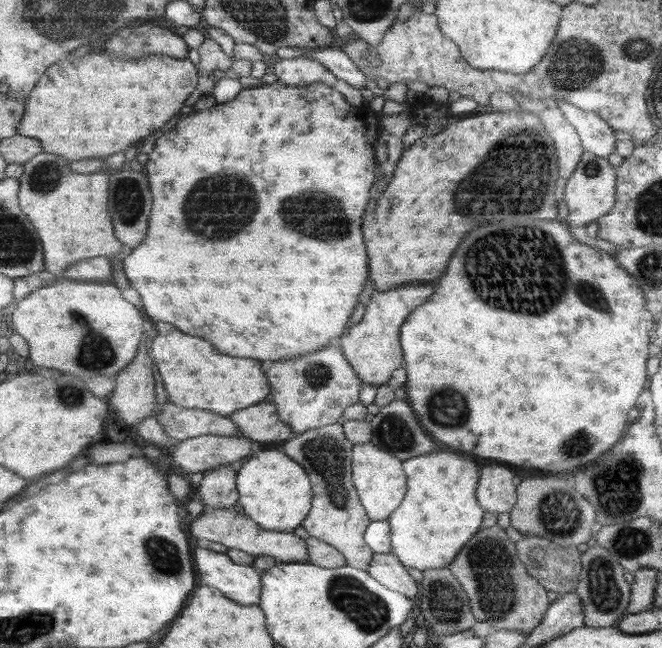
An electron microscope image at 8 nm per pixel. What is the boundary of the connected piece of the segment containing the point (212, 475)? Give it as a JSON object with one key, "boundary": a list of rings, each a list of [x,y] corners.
{"boundary":[[[224,464],[205,472],[199,486],[196,487],[196,497],[204,506],[233,509],[235,504],[240,504],[238,470]]]}

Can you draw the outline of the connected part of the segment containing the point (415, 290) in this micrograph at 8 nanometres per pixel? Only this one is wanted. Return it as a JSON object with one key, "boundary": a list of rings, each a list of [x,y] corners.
{"boundary":[[[437,282],[411,283],[390,291],[374,291],[363,320],[344,334],[339,345],[342,346],[347,360],[354,366],[360,380],[376,387],[388,384],[395,370],[405,366],[402,349],[402,326],[409,314],[433,296]]]}

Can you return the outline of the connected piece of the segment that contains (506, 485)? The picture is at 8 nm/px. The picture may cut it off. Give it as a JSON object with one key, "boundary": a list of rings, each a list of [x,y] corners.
{"boundary":[[[484,466],[481,468],[477,496],[479,504],[487,512],[509,512],[515,502],[513,474],[503,466]]]}

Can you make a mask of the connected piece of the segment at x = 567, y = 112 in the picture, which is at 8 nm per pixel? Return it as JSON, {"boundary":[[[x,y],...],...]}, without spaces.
{"boundary":[[[556,100],[556,103],[561,115],[576,130],[583,151],[599,158],[606,158],[614,152],[614,132],[604,120],[563,100]]]}

